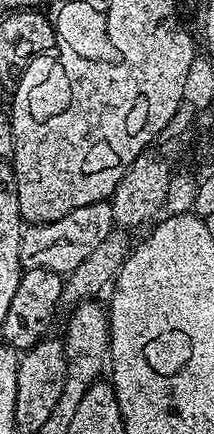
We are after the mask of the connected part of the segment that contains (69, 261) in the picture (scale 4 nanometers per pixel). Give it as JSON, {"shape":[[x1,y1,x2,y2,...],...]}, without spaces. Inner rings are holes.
{"shape":[[108,200,96,201,87,207,79,207,63,219,55,219,46,225,29,225,22,232,19,255,22,270,50,269,62,275,68,275,83,263,87,255,95,250,108,233,115,227,113,206]]}

